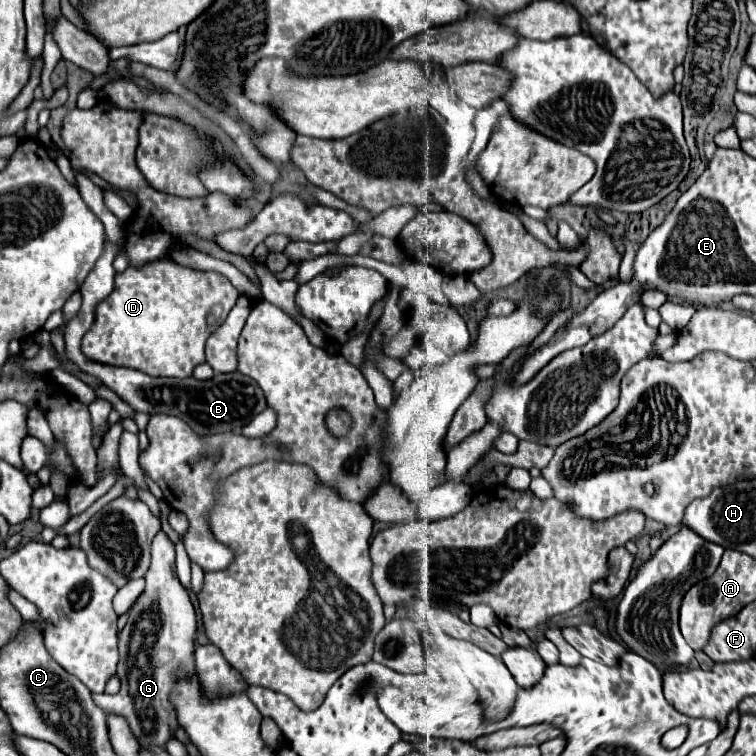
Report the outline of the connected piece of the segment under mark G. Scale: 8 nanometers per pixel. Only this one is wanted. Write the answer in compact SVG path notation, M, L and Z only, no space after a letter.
M159 530L159 534L153 538L153 548L151 548L151 566L145 574L145 592L139 600L139 604L131 610L129 620L125 628L119 634L119 666L117 666L117 676L121 680L121 690L115 696L109 694L93 694L93 700L105 714L117 714L123 716L137 738L139 746L149 748L149 746L159 746L165 748L169 740L175 738L175 730L179 728L177 714L175 714L175 704L171 704L171 692L177 688L179 680L187 678L187 674L193 674L195 664L193 664L193 654L195 654L195 632L197 632L197 616L195 608L191 604L191 598L183 584L177 578L175 572L175 544L169 540L169 536Z

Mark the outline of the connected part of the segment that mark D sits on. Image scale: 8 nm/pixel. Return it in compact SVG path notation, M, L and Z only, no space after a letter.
M173 260L151 262L143 270L131 270L115 276L115 288L103 304L97 306L95 324L83 336L83 352L87 358L101 364L121 364L143 370L153 376L187 378L195 366L205 362L205 342L221 326L239 298L237 288L219 272L199 272L185 268Z

